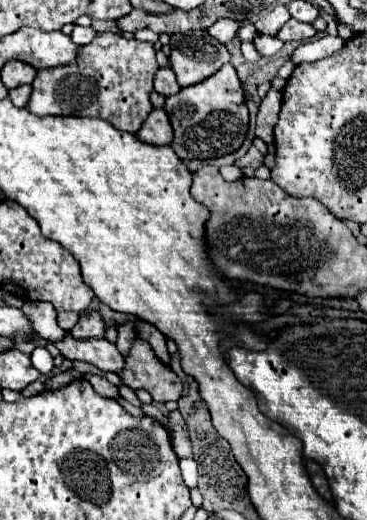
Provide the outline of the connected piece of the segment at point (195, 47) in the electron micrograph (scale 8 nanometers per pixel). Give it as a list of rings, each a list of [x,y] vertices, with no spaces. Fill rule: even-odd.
[[[206,30],[172,34],[170,48],[170,66],[176,72],[178,84],[182,88],[210,78],[230,60],[226,46],[212,38]]]

